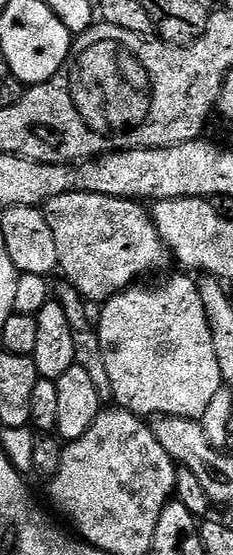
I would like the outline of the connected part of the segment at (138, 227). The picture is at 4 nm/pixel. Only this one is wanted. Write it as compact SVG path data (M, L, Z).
M64 193L50 197L43 206L45 222L51 229L57 248L57 263L64 280L69 281L85 299L104 303L114 293L130 288L144 273L165 269L171 265L171 254L157 234L152 220L131 199L118 199L94 193Z

